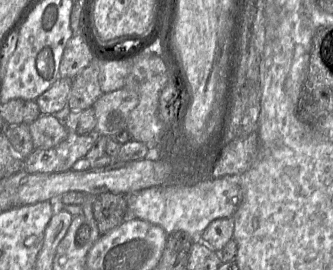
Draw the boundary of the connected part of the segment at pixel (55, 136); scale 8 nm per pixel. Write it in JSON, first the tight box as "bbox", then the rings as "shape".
{"bbox":[29,115,69,149],"shape":[[[40,115],[29,125],[35,149],[50,149],[64,141],[69,134],[64,121],[54,115]]]}

